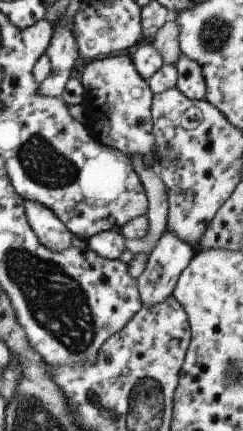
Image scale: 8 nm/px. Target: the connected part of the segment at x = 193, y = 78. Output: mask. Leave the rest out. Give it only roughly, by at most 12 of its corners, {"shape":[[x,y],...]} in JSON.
{"shape":[[182,54],[173,66],[175,88],[188,99],[203,99],[200,66]]}

